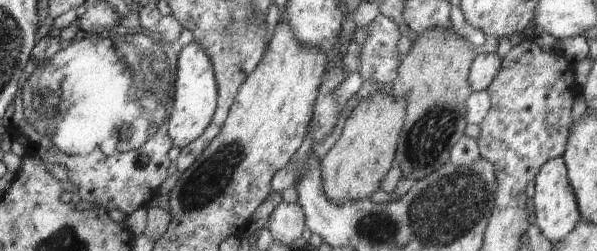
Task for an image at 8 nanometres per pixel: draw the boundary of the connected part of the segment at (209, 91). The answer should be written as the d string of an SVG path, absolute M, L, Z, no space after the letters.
M192 41L179 53L174 107L165 121L173 145L184 148L207 129L216 110L217 96L213 64L204 48Z

